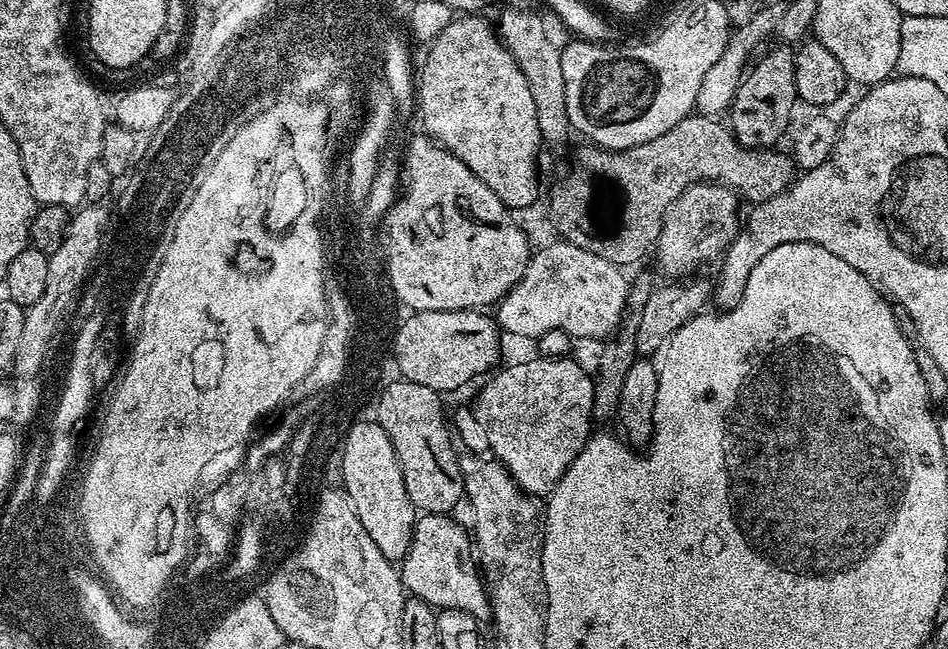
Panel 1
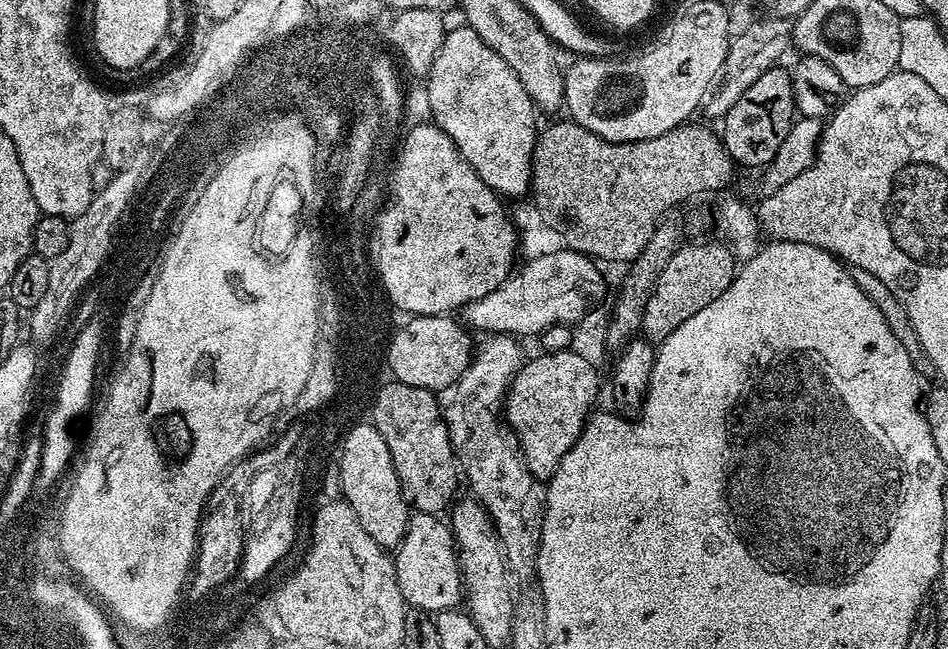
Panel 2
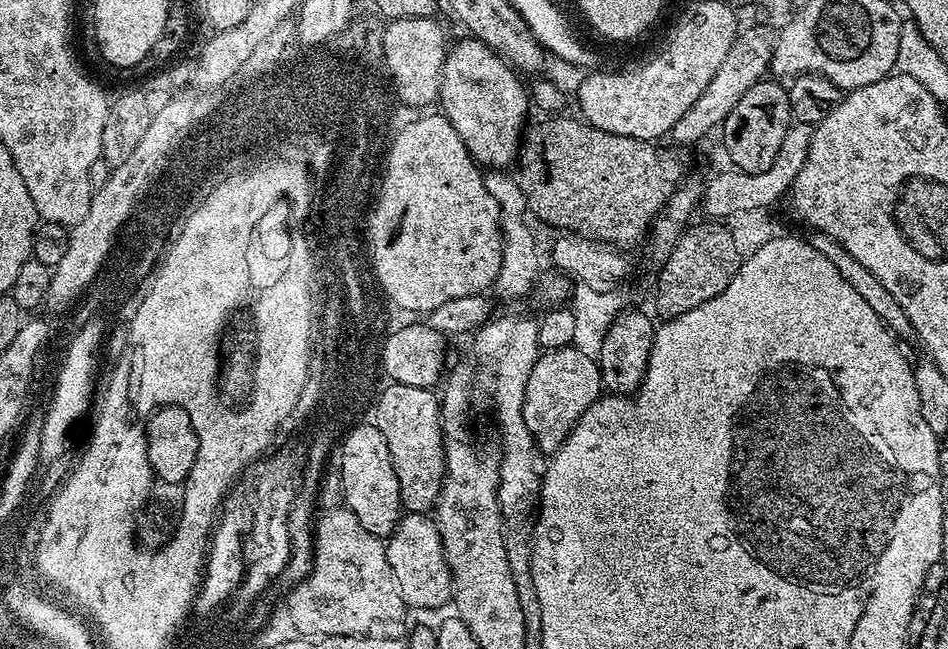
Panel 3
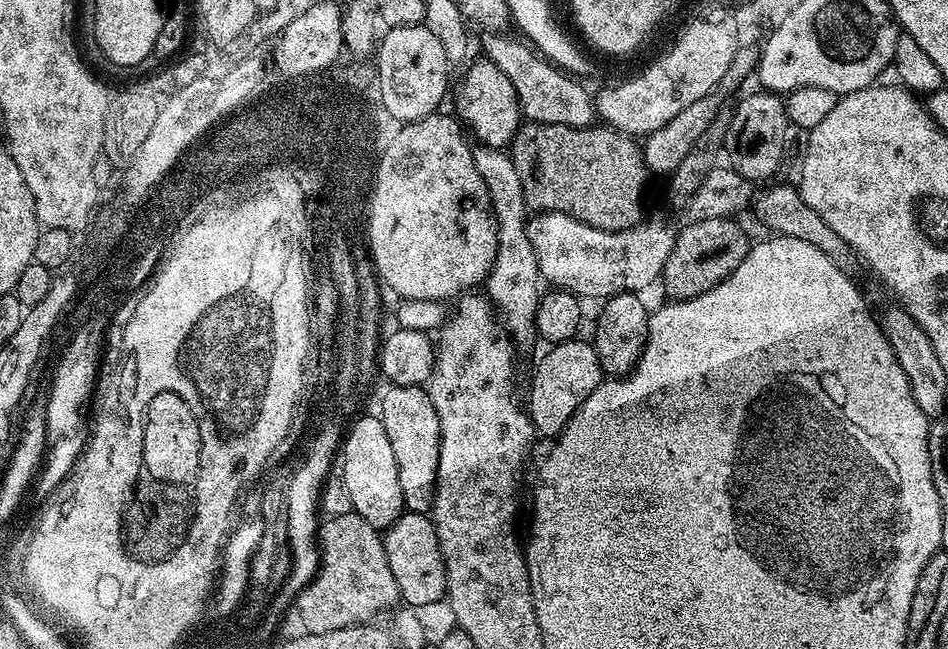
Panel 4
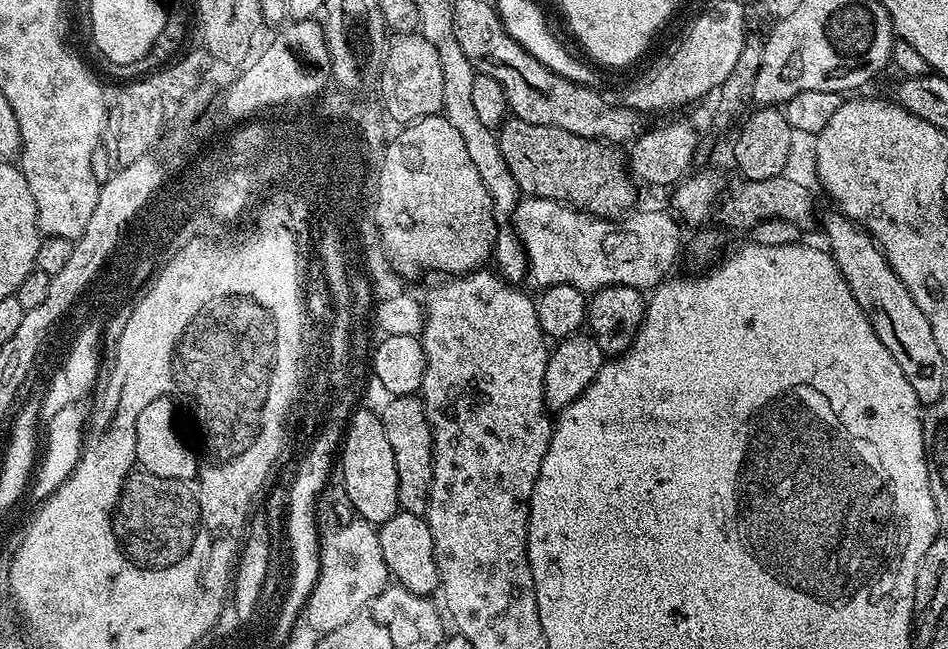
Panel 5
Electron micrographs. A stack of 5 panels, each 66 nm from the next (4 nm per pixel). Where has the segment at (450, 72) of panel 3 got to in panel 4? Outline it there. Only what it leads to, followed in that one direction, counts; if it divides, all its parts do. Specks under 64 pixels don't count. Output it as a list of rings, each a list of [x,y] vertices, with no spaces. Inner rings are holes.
[[[479,58],[464,72],[460,80],[460,93],[456,96],[456,108],[459,119],[466,125],[467,131],[477,136],[481,145],[490,148],[504,148],[511,145],[522,123],[520,103],[510,86],[510,78],[494,66],[487,58]]]

